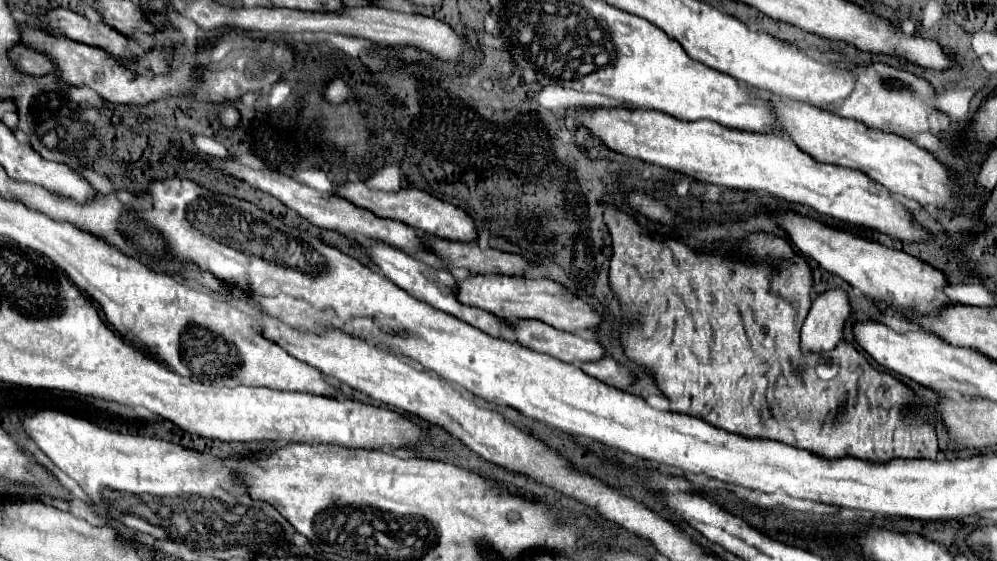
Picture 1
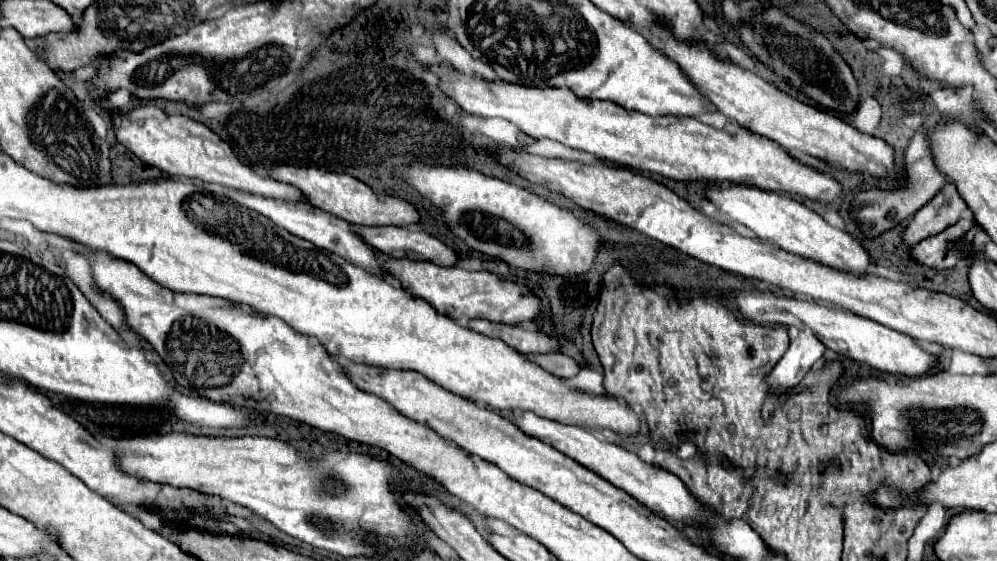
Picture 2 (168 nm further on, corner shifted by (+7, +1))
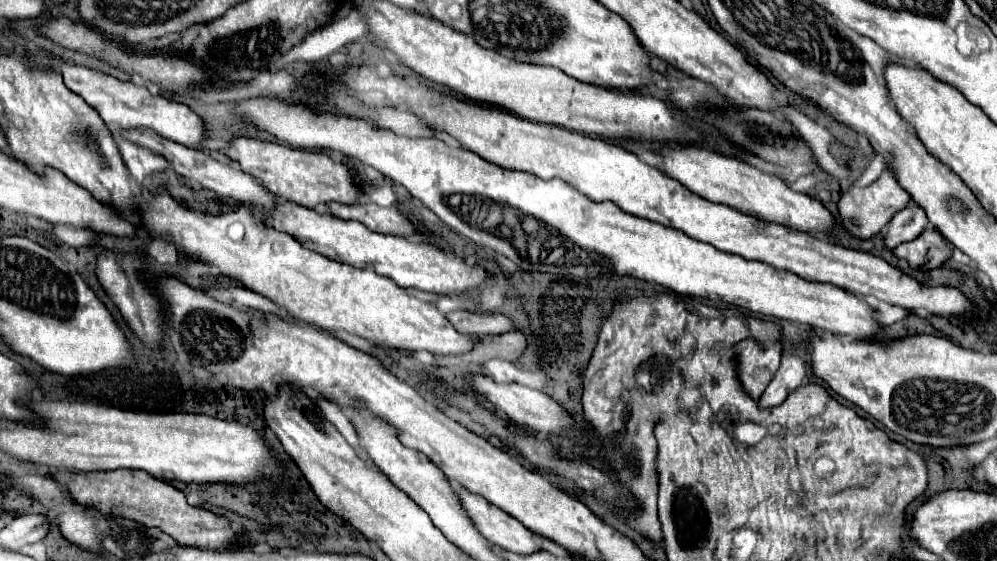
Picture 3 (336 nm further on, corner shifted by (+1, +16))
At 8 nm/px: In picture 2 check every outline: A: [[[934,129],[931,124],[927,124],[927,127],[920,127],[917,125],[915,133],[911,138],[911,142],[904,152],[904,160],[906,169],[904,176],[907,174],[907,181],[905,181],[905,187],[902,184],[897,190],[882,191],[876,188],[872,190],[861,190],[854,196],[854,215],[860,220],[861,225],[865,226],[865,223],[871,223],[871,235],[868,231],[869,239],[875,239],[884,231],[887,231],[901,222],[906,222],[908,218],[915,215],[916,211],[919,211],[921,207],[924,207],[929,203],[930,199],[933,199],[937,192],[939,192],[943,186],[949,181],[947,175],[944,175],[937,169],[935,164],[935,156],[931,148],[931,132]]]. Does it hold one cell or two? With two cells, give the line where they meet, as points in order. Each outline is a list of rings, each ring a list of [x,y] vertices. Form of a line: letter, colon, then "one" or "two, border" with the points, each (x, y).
A: one

